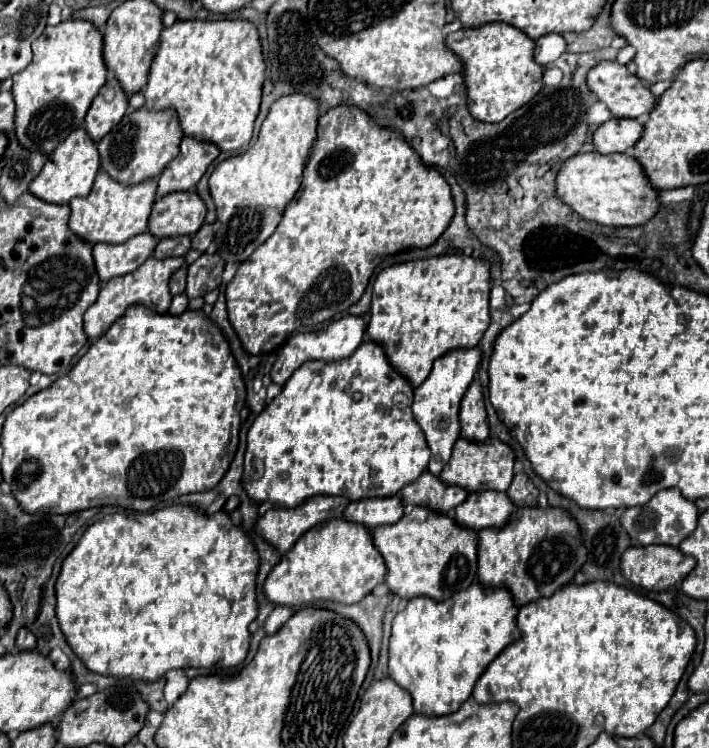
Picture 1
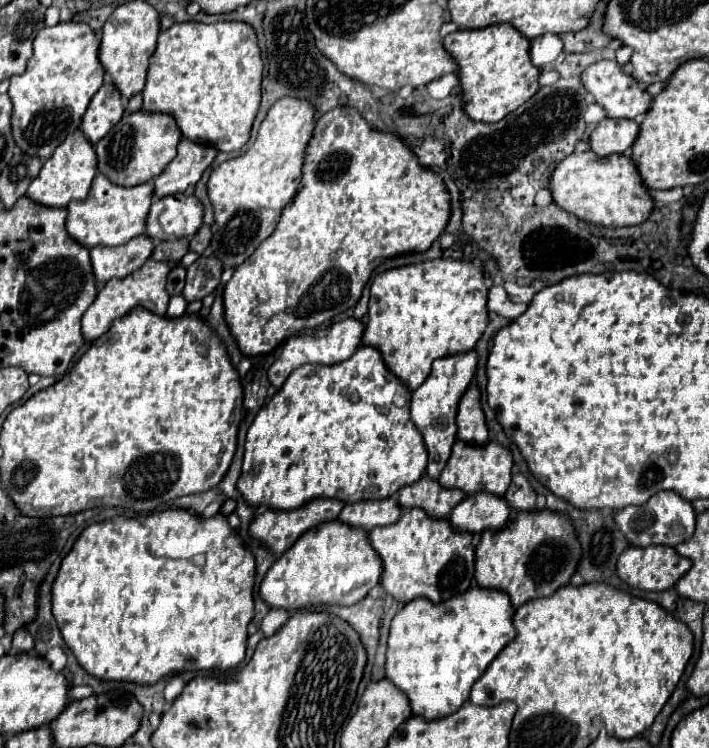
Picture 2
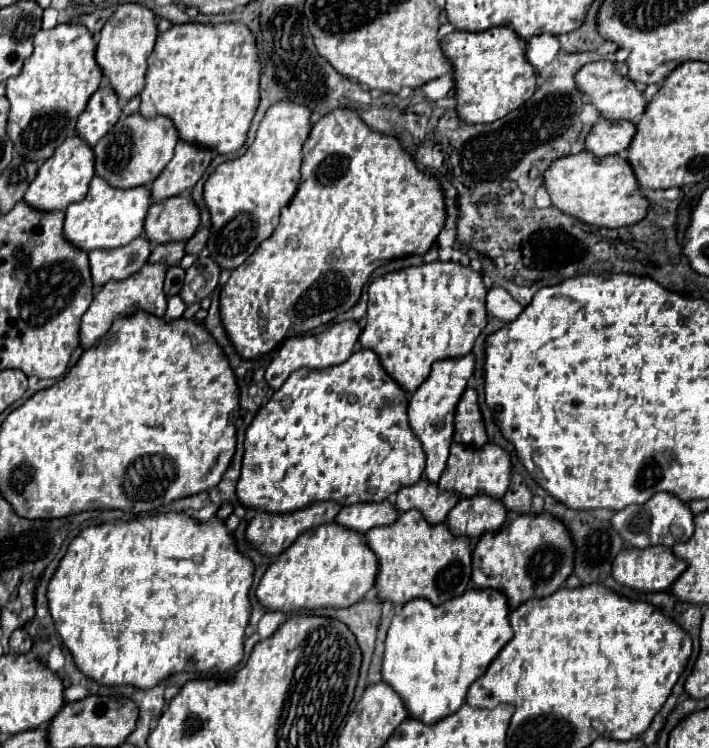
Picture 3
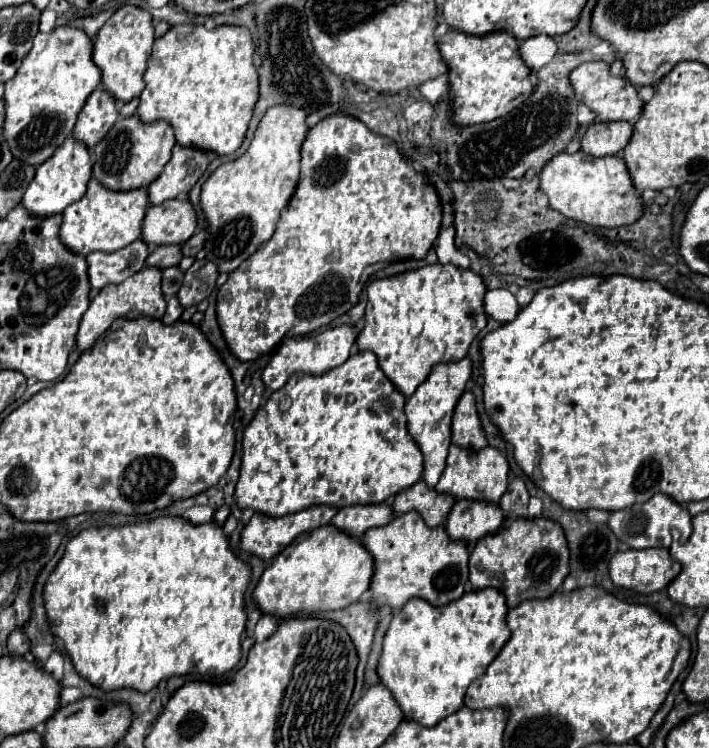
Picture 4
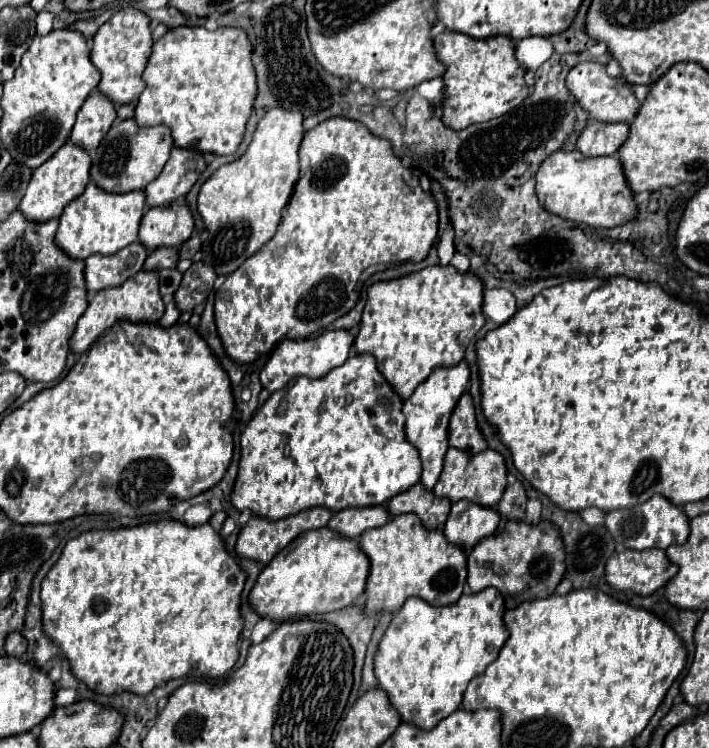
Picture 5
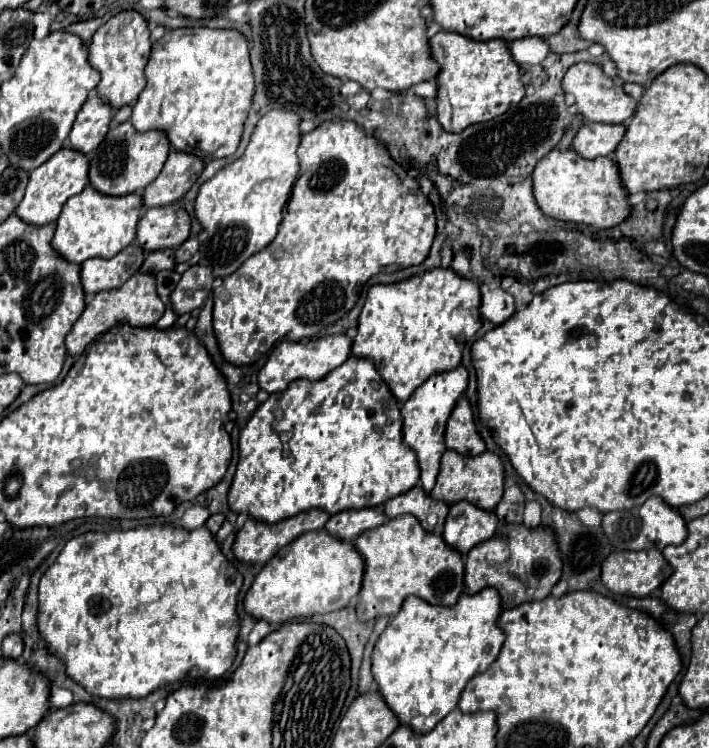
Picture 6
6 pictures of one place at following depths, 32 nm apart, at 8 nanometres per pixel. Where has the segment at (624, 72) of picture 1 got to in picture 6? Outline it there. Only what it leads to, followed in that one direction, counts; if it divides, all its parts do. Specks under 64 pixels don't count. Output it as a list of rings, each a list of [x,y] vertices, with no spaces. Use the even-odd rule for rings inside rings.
[[[578,62],[578,64],[574,64],[566,72],[562,84],[564,84],[564,92],[574,100],[576,108],[584,114],[586,122],[620,124],[620,122],[630,120],[634,116],[636,106],[638,106],[638,100],[634,100],[632,96],[628,96],[622,86],[616,86],[614,80],[608,78],[598,64],[590,64],[590,62]]]

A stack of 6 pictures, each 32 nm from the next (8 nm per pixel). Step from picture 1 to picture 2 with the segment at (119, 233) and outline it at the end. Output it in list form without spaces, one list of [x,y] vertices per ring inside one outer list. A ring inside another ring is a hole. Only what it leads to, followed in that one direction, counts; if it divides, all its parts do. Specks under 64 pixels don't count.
[[[98,174],[92,182],[90,194],[84,200],[72,200],[72,204],[68,204],[68,220],[66,220],[68,234],[86,248],[126,244],[134,236],[146,232],[146,216],[150,212],[150,204],[154,198],[152,188],[154,188],[152,182],[124,188],[110,182],[104,174]]]

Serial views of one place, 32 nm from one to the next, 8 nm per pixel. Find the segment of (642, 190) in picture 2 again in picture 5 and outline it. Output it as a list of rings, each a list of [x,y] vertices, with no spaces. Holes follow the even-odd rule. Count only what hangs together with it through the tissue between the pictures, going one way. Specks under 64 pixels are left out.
[[[564,150],[554,152],[548,160],[544,160],[540,170],[536,172],[536,192],[538,192],[538,198],[546,204],[546,210],[550,210],[550,212],[554,212],[566,220],[588,224],[594,228],[622,226],[622,224],[634,220],[638,214],[638,206],[636,206],[632,190],[628,186],[622,162],[616,156],[588,158],[576,150],[574,152],[564,152]]]

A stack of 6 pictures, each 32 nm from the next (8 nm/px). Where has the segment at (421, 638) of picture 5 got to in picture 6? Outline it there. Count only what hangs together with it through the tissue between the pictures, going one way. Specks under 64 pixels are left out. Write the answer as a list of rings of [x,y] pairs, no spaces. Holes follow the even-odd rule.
[[[484,588],[476,596],[462,594],[454,606],[430,606],[420,598],[404,600],[400,612],[382,632],[372,654],[372,672],[380,684],[380,692],[388,706],[398,714],[400,722],[410,724],[416,732],[432,730],[444,716],[448,716],[460,702],[460,694],[474,674],[484,672],[496,658],[504,644],[498,618],[502,614],[502,600],[496,588]]]

